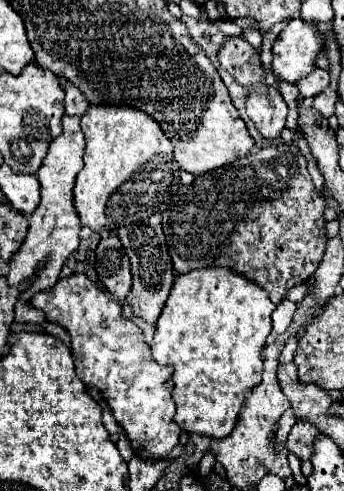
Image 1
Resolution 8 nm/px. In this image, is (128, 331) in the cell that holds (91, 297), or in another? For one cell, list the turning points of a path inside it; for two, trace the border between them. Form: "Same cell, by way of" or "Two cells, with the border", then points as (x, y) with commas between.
Same cell, by way of (110, 317), (115, 326)

